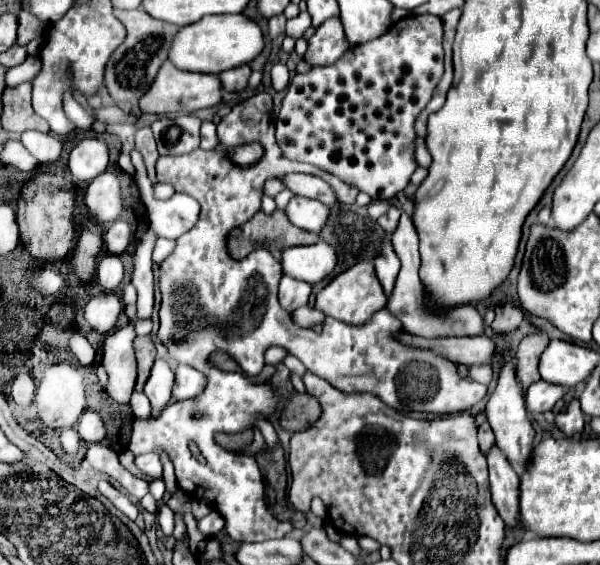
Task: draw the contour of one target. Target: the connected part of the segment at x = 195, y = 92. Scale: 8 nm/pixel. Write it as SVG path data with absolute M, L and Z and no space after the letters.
M169 60L159 68L149 90L139 98L139 108L143 114L191 114L201 108L211 108L221 102L221 82L211 74L187 74L175 68Z

